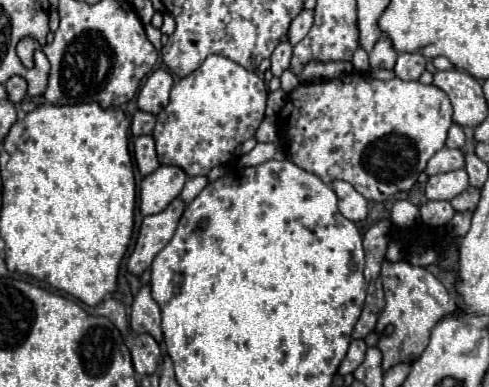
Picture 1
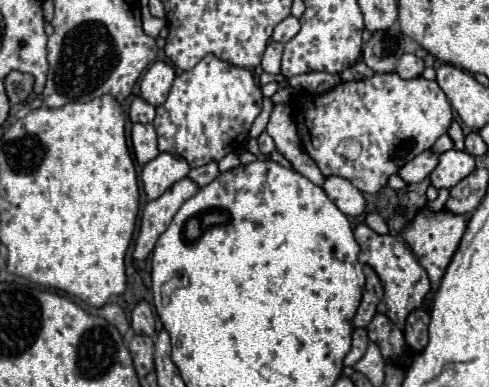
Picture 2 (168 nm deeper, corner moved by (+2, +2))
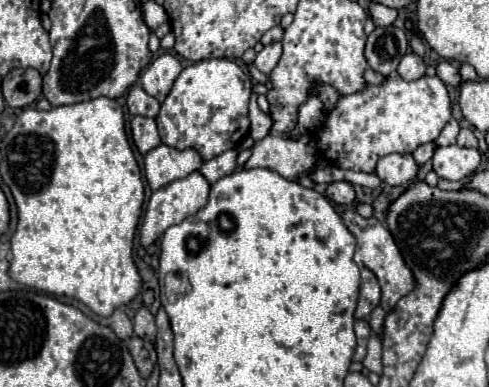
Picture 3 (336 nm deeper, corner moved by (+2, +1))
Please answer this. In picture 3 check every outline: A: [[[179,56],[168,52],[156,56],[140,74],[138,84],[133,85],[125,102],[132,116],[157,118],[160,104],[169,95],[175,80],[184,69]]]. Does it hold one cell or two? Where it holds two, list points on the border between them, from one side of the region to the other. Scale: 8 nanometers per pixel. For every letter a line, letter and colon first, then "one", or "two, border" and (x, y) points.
A: two, border (139, 83), (149, 93), (159, 104)

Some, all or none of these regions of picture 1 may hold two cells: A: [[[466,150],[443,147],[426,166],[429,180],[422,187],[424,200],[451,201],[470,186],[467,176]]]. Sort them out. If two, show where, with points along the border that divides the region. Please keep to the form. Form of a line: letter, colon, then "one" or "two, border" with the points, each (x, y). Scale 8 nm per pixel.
A: two, border (463, 169), (459, 168), (434, 173), (430, 177)

